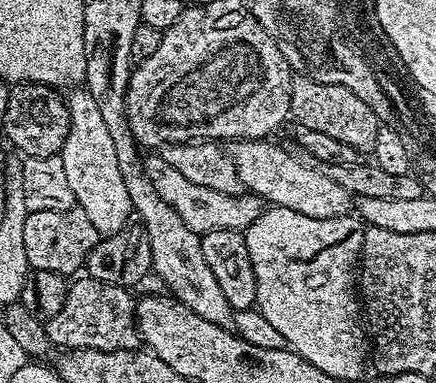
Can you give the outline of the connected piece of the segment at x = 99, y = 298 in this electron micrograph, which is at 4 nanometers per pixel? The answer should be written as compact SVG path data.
M88 276L81 277L69 282L67 300L63 300L63 308L59 308L59 313L51 316L51 320L45 323L50 343L65 350L115 352L138 349L142 341L137 330L134 295L129 295L132 293L126 287L103 284Z

